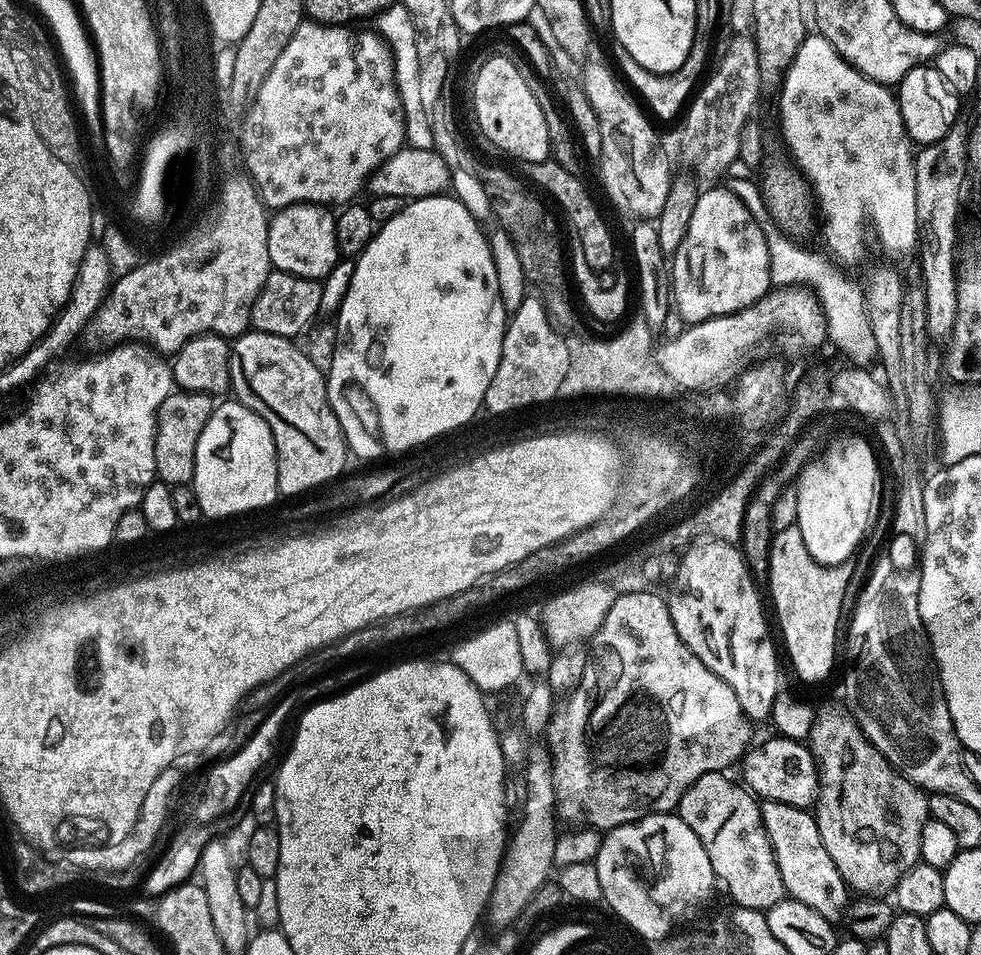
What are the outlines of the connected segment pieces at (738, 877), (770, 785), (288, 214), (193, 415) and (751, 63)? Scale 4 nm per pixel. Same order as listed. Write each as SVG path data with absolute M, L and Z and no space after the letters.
M711 772L702 774L694 786L682 794L678 815L694 834L706 846L706 854L710 858L710 866L714 870L717 881L721 885L728 887L728 892L732 895L731 903L742 908L758 908L767 910L776 905L780 900L785 899L786 893L782 874L778 874L778 862L774 858L772 843L768 837L768 832L764 829L762 814L760 813L761 801L743 783L734 781L724 772Z
M777 735L775 739L749 747L742 760L743 783L761 801L773 800L786 806L811 809L816 803L817 796L820 795L820 773L811 747L800 740L791 740L781 735Z
M291 204L279 209L269 219L268 226L270 262L277 272L289 272L302 278L323 281L342 259L336 237L336 218L327 207Z
M173 390L162 402L156 415L156 437L154 438L154 466L159 483L169 486L177 484L191 485L194 478L194 462L198 450L198 438L206 430L214 400L206 392L186 392Z
M751 35L734 37L716 73L699 85L682 116L684 125L680 128L680 156L698 179L708 180L704 182L719 181L716 179L732 163L737 163L742 128L753 115L752 107L760 96L760 79L762 73L755 39Z

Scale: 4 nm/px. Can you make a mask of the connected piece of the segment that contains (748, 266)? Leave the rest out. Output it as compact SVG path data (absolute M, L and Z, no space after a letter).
M708 186L705 188L708 189L706 189L705 192L701 191L696 197L696 205L690 217L690 224L687 227L686 236L682 239L682 244L678 246L676 254L672 256L670 260L670 295L677 299L678 310L681 311L682 318L686 320L688 324L701 324L703 320L709 320L715 316L725 316L731 312L748 308L755 300L760 300L764 296L767 296L772 286L770 278L770 257L767 253L766 240L749 210L747 210L743 202L741 202L727 186Z

